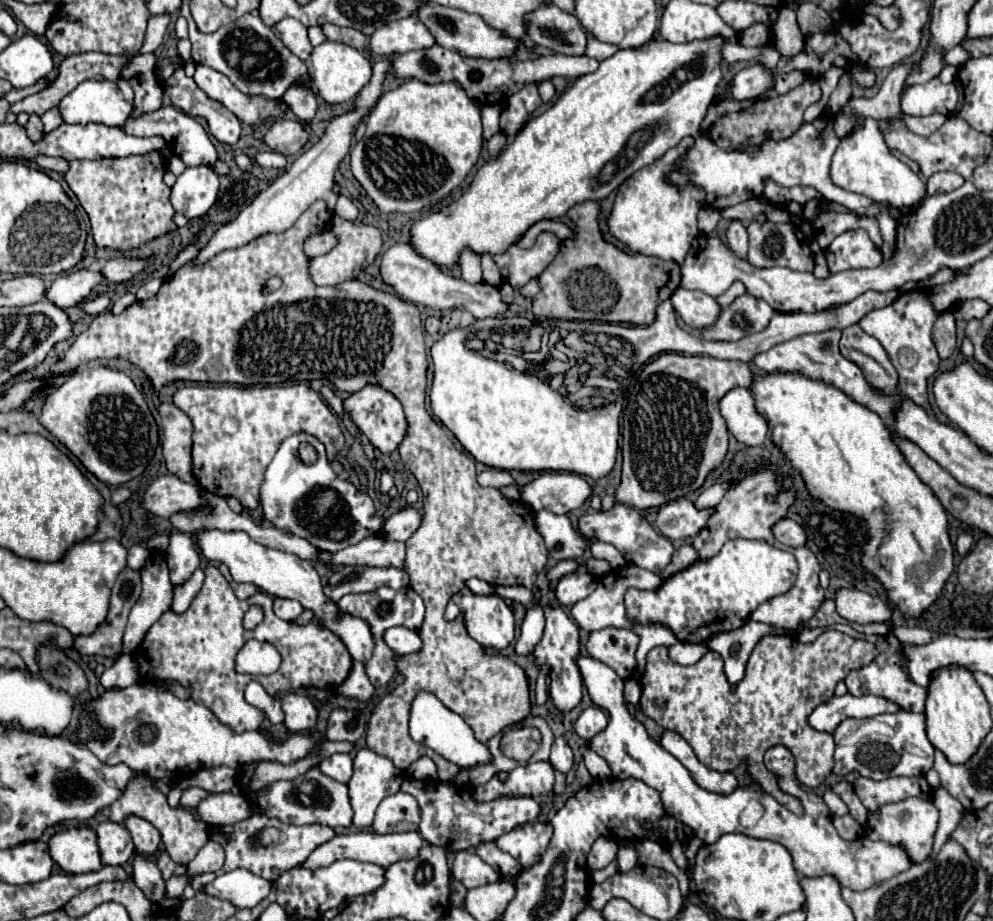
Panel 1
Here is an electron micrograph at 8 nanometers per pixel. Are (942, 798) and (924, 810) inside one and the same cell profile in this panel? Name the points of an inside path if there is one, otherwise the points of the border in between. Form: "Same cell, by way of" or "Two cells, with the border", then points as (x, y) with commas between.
Two cells, with the border (930, 857), (933, 851), (934, 837), (938, 828), (938, 821), (940, 816), (937, 807), (935, 806), (935, 804), (933, 804), (933, 801)

